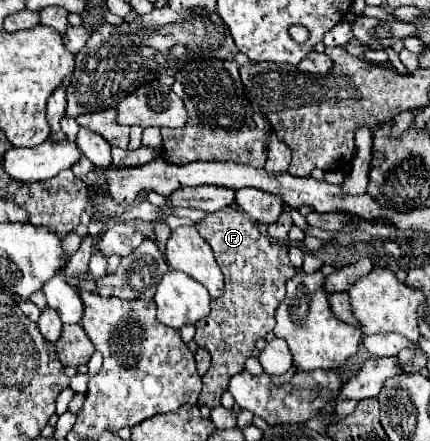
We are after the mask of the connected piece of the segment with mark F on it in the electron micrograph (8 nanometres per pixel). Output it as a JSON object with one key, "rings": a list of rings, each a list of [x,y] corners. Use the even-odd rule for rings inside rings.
{"rings":[[[223,207],[195,223],[199,235],[209,243],[225,277],[225,295],[211,303],[211,313],[195,323],[195,343],[211,353],[211,367],[203,375],[199,405],[215,409],[227,391],[229,379],[245,369],[255,341],[275,327],[275,311],[285,299],[285,283],[295,275],[287,257],[287,245],[265,237],[257,223],[237,207]]]}

